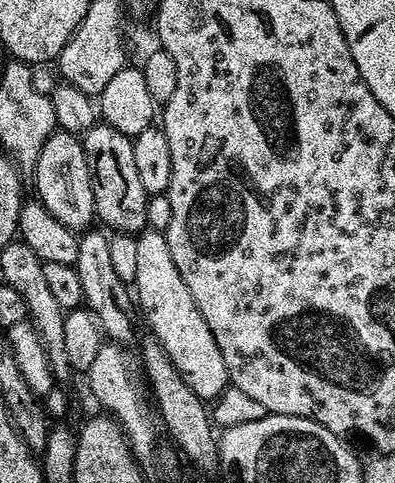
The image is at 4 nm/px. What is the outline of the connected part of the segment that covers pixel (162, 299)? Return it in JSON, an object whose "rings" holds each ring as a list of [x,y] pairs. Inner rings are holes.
{"rings":[[[148,228],[137,237],[137,276],[133,283],[133,294],[137,299],[141,318],[147,321],[150,333],[165,348],[165,356],[173,360],[173,368],[193,388],[193,392],[204,400],[214,400],[227,389],[229,379],[225,368],[225,356],[221,356],[221,348],[217,348],[217,340],[213,340],[213,332],[209,324],[205,324],[205,316],[193,304],[193,295],[185,288],[185,280],[181,280],[181,272],[177,272],[177,264],[173,264],[173,256],[169,256],[167,235],[162,229]]]}

